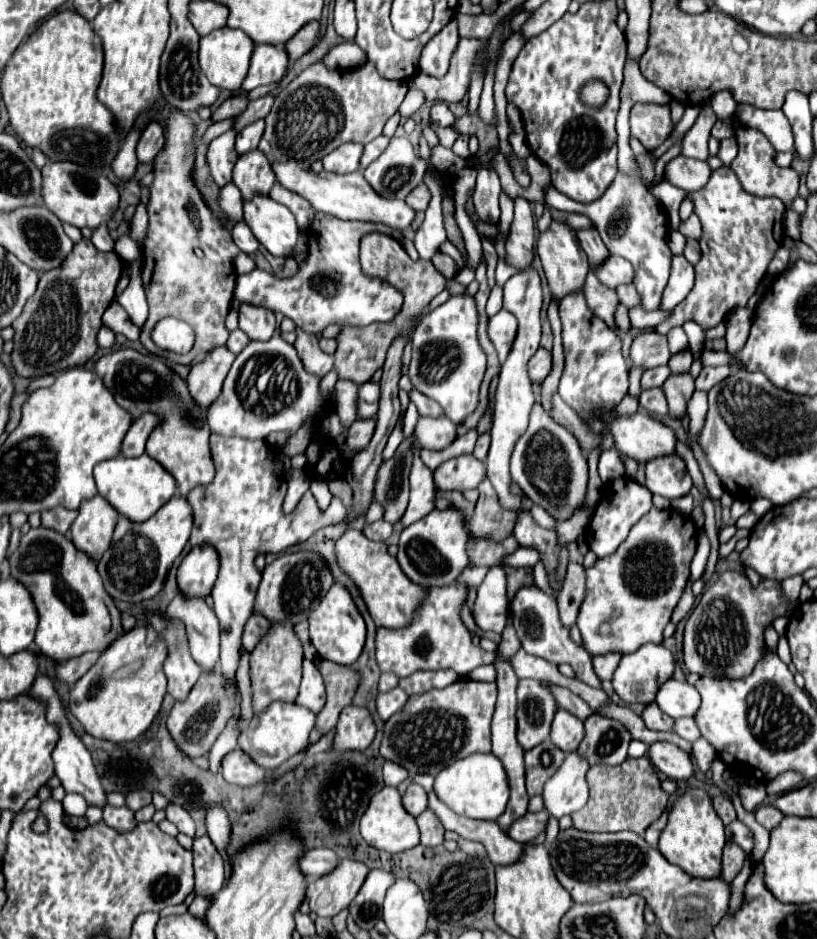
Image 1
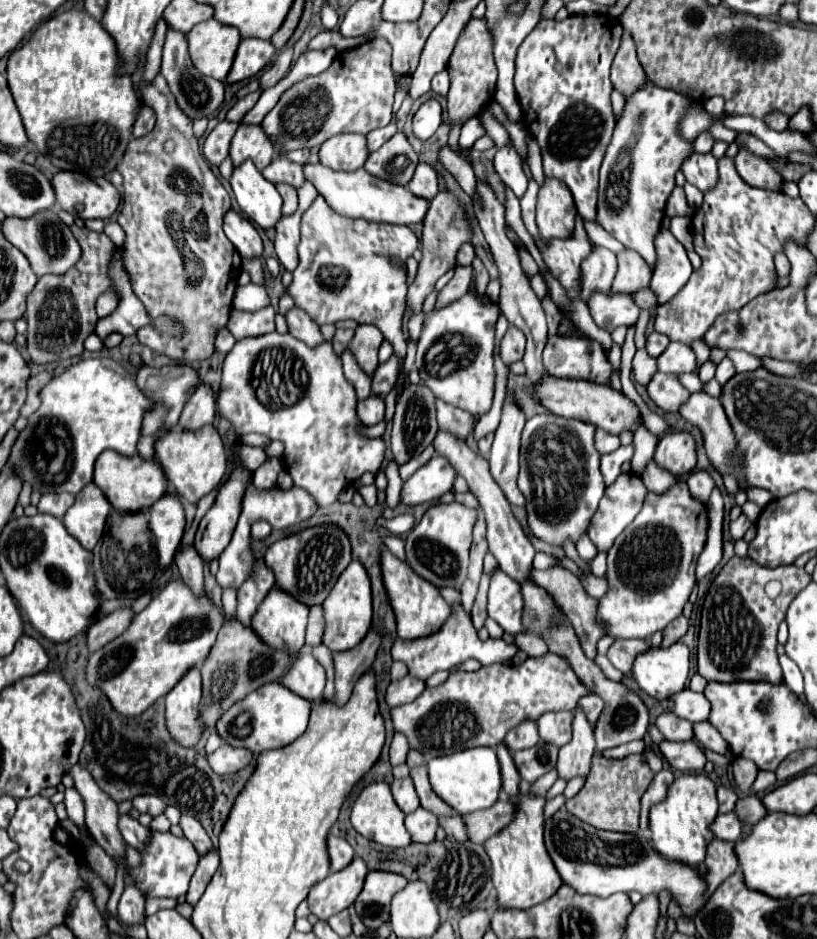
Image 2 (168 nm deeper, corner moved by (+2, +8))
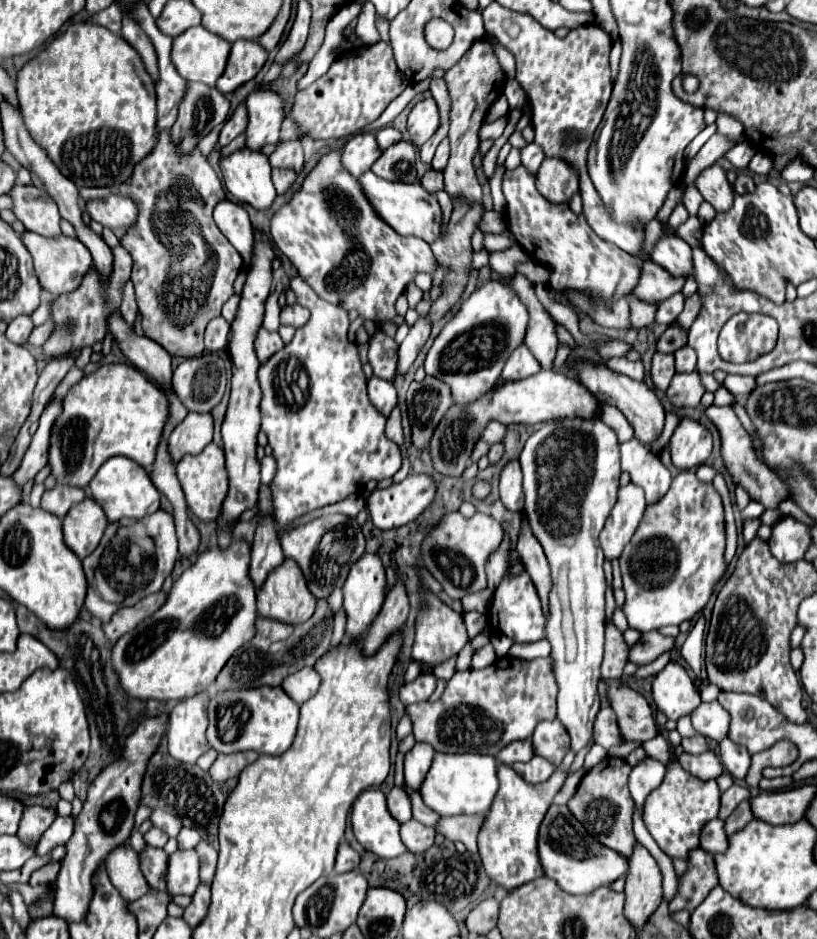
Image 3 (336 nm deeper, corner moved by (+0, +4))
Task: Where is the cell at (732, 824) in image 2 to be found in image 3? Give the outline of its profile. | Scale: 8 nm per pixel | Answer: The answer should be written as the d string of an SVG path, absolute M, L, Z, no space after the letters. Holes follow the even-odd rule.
M712 819L702 827L700 847L712 855L718 851L726 851L726 833L724 823L720 819Z

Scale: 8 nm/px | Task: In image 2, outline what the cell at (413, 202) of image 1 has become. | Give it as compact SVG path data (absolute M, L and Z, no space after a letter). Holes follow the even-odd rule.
M420 163L416 167L416 173L412 181L408 183L408 189L426 201L430 201L438 193L438 181L436 181L436 171L430 163Z

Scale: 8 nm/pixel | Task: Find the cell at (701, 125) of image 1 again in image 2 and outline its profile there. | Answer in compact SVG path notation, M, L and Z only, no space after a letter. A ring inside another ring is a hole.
M702 133L696 141L694 141L694 151L696 153L708 153L714 145L714 137L710 133Z

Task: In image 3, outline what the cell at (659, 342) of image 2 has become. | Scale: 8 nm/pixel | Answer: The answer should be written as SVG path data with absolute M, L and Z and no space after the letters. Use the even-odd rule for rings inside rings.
M672 323L664 333L662 337L658 339L658 351L662 353L674 353L678 351L680 347L684 347L688 343L688 331L682 329L680 325Z

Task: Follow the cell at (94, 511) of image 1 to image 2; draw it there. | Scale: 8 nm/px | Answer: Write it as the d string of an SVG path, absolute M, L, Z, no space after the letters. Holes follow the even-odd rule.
M88 483L76 495L76 501L64 515L62 523L68 529L68 533L80 541L84 549L92 551L98 539L102 537L110 509L112 505L104 497L104 493L98 489L98 485Z

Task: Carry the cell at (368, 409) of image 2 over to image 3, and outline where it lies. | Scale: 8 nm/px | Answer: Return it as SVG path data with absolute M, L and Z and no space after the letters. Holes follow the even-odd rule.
M372 377L368 379L368 395L370 395L370 401L382 411L382 415L390 415L390 411L396 407L396 389L392 385L392 381L386 381L386 379L378 379L378 377Z

